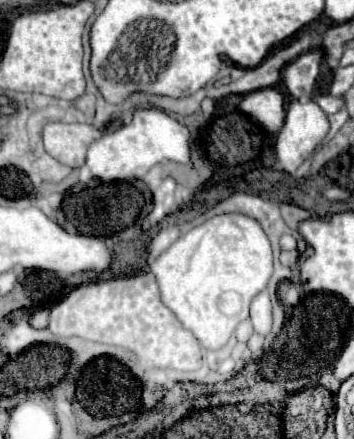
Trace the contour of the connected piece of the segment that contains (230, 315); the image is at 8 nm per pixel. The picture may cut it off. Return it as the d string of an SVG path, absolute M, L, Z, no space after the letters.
M241 213L217 215L181 235L147 269L155 275L163 303L195 333L205 349L223 347L235 327L249 317L253 297L267 287L273 253L261 225Z

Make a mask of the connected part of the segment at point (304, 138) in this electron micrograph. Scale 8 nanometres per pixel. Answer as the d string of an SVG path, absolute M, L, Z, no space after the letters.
M293 101L287 109L285 123L283 123L281 131L277 133L277 143L275 143L275 153L277 153L277 159L283 165L283 169L295 178L307 178L318 173L325 164L312 165L311 159L315 149L319 147L319 143L325 139L327 133L329 133L327 113L323 113L323 109L317 103L313 103L313 101Z

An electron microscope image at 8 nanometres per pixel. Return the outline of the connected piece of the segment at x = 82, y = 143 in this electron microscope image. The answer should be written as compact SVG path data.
M47 123L43 129L47 153L67 167L81 167L85 163L87 147L99 137L99 129L81 123Z

